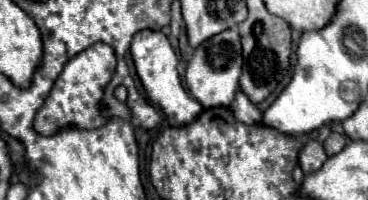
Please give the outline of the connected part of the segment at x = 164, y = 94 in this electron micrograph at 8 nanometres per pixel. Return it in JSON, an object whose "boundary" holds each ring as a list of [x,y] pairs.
{"boundary":[[[152,29],[138,31],[132,39],[130,53],[132,53],[134,65],[136,65],[136,73],[142,81],[142,87],[146,89],[148,97],[164,109],[170,125],[192,123],[192,119],[196,119],[200,115],[202,105],[196,99],[192,99],[180,83],[180,75],[178,75],[178,69],[176,69],[178,59],[176,59],[176,53],[170,47],[168,37],[162,31],[152,31]]]}

